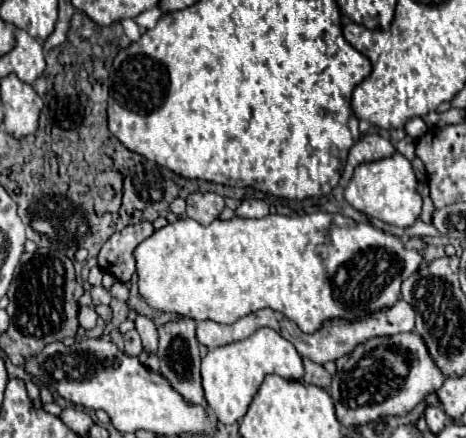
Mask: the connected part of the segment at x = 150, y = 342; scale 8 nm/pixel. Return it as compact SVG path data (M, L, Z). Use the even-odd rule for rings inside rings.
M138 315L136 317L136 331L142 337L144 349L148 349L150 353L156 353L156 349L158 349L158 329L156 329L154 321L146 315Z

